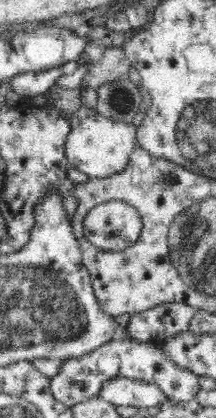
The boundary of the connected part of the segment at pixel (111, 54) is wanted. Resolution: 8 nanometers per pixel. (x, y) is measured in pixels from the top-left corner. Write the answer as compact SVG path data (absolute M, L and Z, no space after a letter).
M119 44L103 49L103 56L92 65L83 79L83 86L96 88L103 82L127 76L131 62Z

